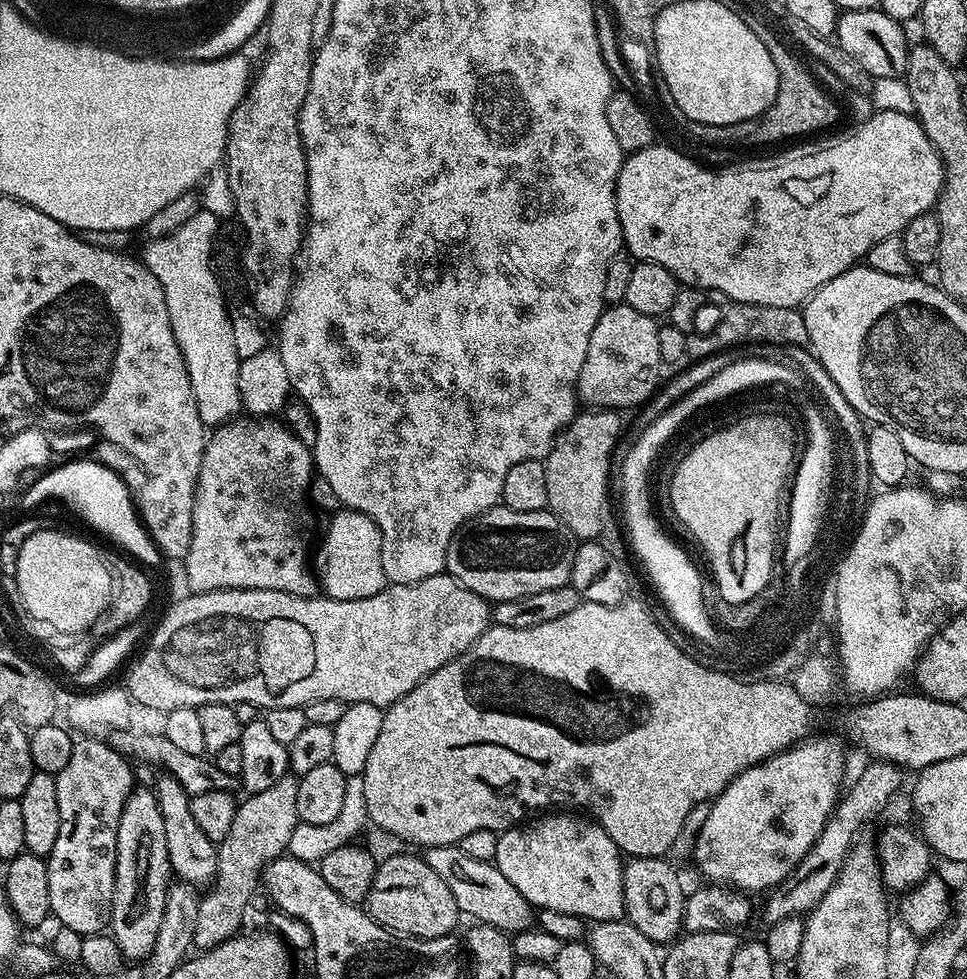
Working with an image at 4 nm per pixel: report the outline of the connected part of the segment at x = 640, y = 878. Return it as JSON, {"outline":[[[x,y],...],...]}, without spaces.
{"outline":[[[633,856],[625,863],[622,874],[626,920],[657,946],[675,941],[684,927],[686,888],[680,885],[680,876],[670,861],[663,856]]]}

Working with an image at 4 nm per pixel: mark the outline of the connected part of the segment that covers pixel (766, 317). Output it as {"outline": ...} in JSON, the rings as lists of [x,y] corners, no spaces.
{"outline":[[[732,302],[723,309],[722,314],[724,314],[724,317],[709,332],[696,330],[689,335],[688,356],[692,360],[701,360],[719,352],[739,349],[739,344],[741,346],[749,344],[761,346],[769,346],[768,344],[777,344],[777,346],[798,344],[804,346],[808,344],[806,322],[800,308],[758,306],[757,304],[737,304]]]}

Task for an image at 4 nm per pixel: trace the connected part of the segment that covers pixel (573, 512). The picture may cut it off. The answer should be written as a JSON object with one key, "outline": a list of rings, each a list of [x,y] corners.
{"outline":[[[584,410],[581,411],[561,431],[552,449],[544,460],[546,470],[546,498],[548,508],[567,526],[573,537],[580,542],[592,542],[602,532],[605,520],[609,519],[608,499],[608,467],[610,466],[610,454],[616,445],[616,439],[622,431],[621,413],[616,410]]]}

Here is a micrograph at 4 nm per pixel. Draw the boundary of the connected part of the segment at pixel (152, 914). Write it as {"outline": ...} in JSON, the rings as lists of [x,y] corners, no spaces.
{"outline":[[[135,787],[123,806],[115,838],[115,884],[109,916],[110,935],[125,961],[144,961],[154,949],[158,926],[165,913],[166,894],[172,883],[172,867],[166,851],[165,819],[155,793]]]}

